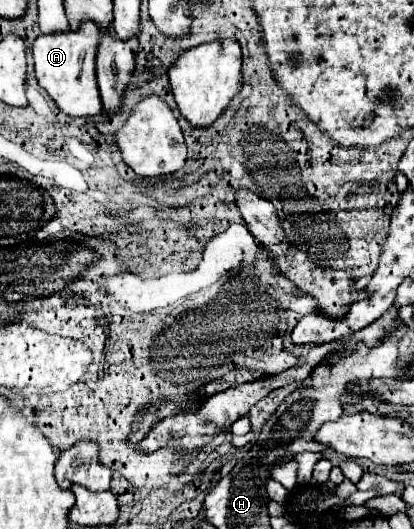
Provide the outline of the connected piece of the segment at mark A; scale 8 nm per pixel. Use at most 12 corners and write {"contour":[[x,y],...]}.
{"contour":[[96,22],[42,34],[36,80],[68,116],[102,108]]}

